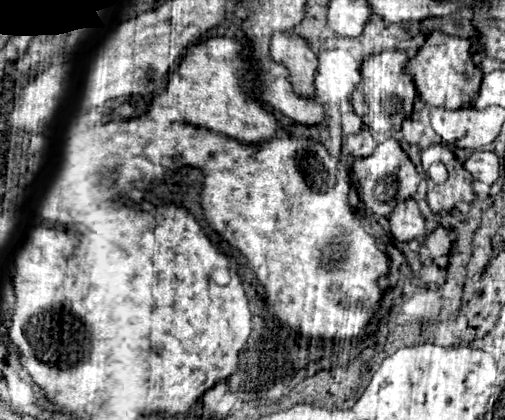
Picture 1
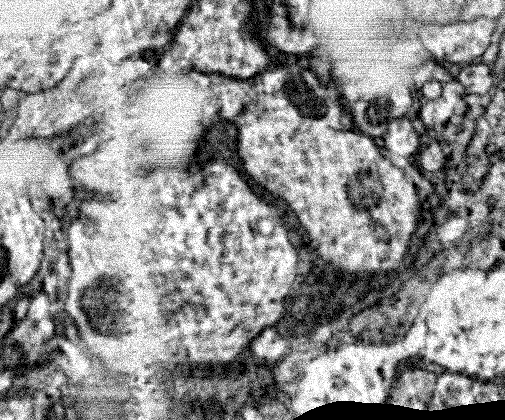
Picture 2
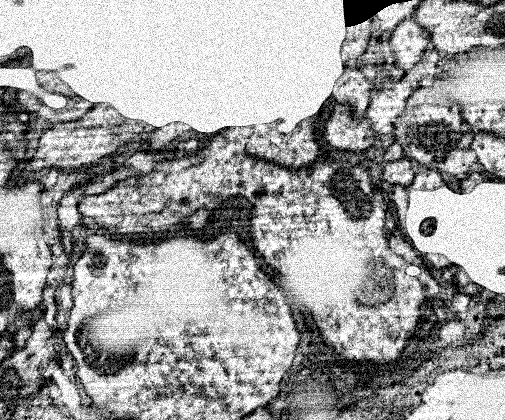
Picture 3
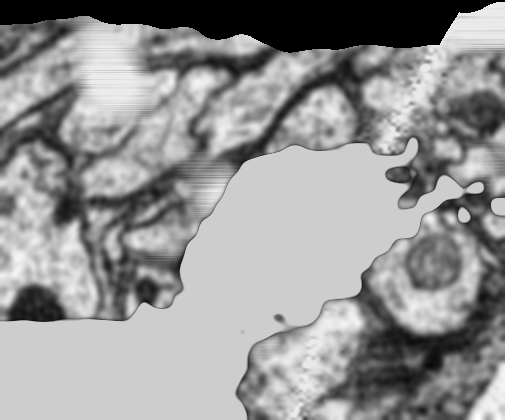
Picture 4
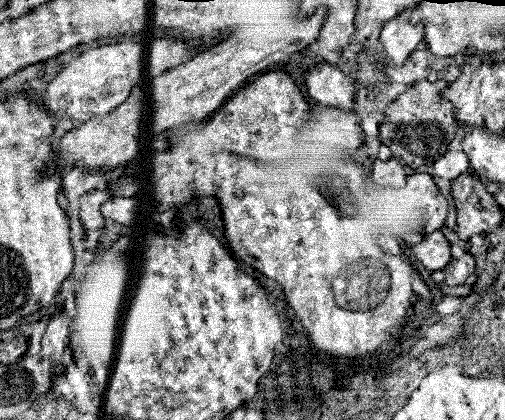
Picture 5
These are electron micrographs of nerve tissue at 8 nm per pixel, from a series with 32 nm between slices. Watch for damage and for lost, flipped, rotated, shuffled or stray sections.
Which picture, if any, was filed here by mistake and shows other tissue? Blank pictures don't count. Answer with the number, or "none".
none

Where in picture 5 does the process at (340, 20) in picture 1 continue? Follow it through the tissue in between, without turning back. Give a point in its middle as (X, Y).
(400, 38)

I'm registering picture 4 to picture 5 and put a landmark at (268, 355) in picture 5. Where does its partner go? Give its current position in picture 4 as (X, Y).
(355, 341)

